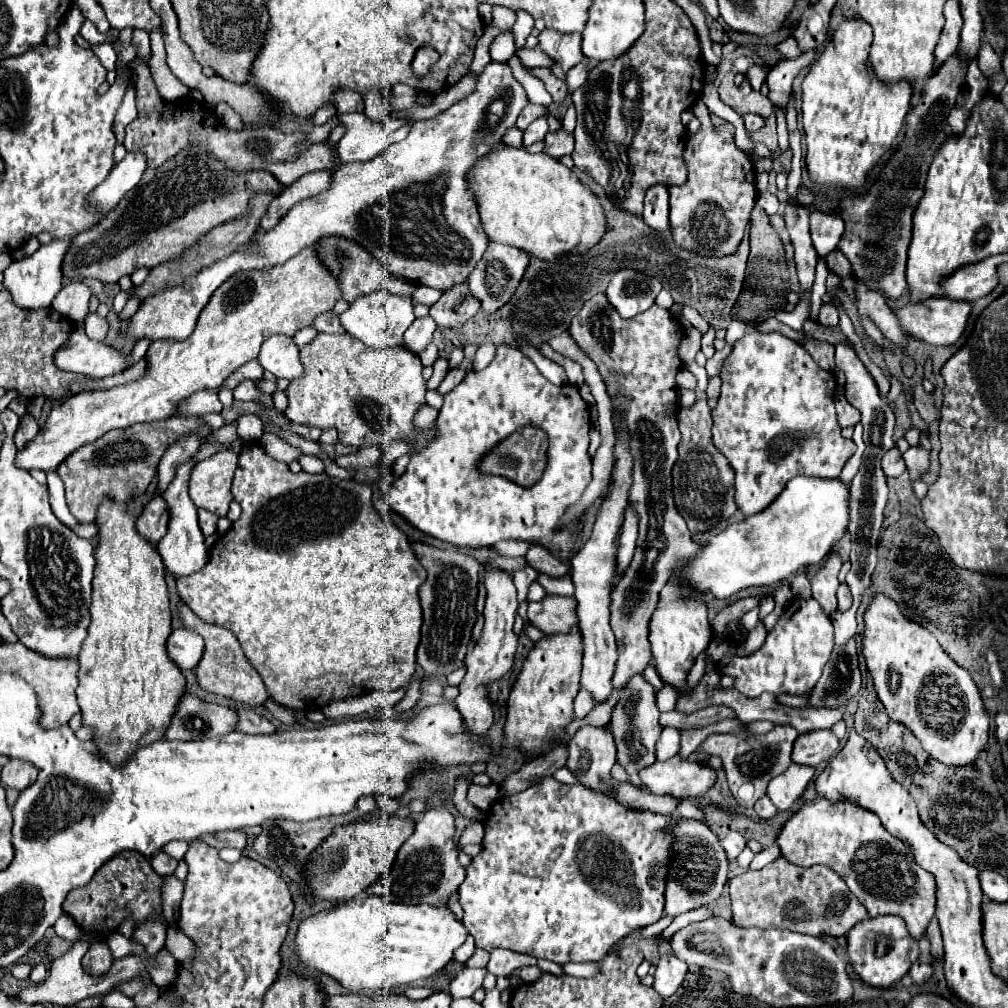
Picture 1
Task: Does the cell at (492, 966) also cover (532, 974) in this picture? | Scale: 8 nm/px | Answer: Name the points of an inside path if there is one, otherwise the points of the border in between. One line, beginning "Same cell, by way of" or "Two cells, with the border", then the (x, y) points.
Two cells, with the border (513, 974), (517, 969), (521, 969), (521, 967), (538, 966)

